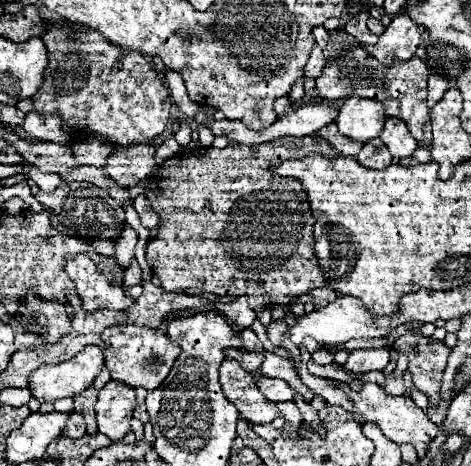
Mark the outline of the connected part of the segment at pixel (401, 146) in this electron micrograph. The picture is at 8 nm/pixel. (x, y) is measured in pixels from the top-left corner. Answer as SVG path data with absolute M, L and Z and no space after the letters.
M387 118L385 128L379 134L379 138L389 148L393 158L407 158L419 146L417 140L413 140L413 136L411 136L409 128L405 126L405 122L397 120L397 118Z

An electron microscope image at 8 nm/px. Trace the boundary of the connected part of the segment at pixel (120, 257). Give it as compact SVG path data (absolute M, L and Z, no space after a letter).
M125 226L119 238L115 240L115 260L121 268L127 268L131 264L135 244L137 244L137 232L131 226Z

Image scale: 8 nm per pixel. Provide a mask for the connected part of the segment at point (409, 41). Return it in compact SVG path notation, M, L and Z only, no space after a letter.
M401 12L379 36L379 42L375 46L363 46L363 48L369 52L369 56L377 58L381 64L391 66L395 60L413 58L423 32L425 28L417 26L413 20L407 20L407 16Z

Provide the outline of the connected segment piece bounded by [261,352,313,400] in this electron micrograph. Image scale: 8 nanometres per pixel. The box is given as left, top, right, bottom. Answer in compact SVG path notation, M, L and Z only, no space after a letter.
M265 352L265 362L261 366L261 374L267 376L267 378L281 378L281 380L285 380L295 392L303 394L305 400L313 398L313 392L301 382L295 364L289 358L281 358L275 352Z

